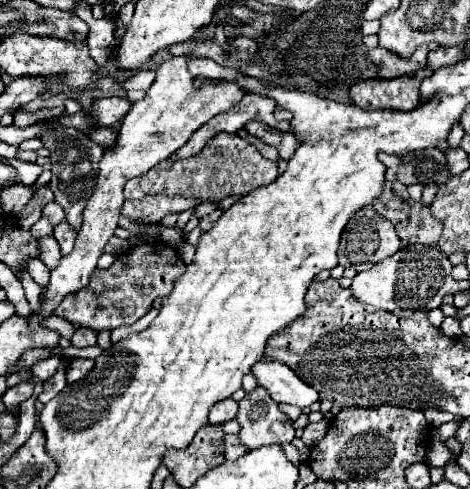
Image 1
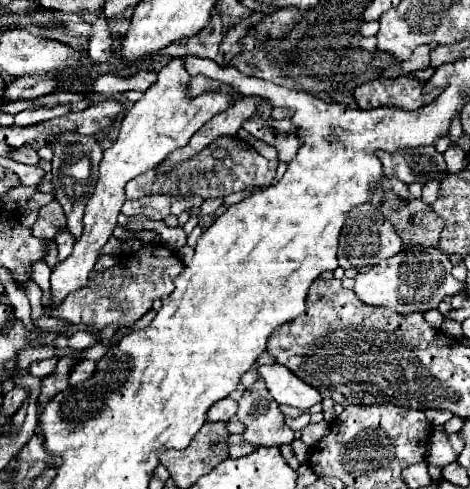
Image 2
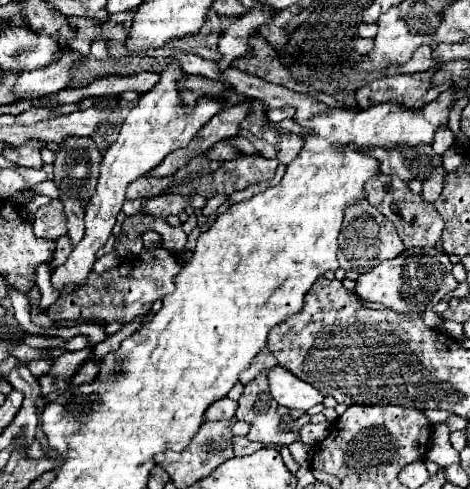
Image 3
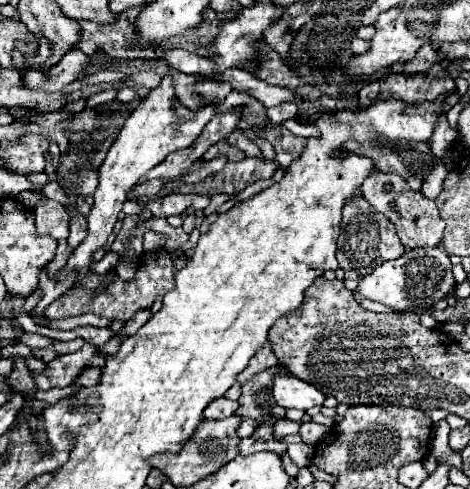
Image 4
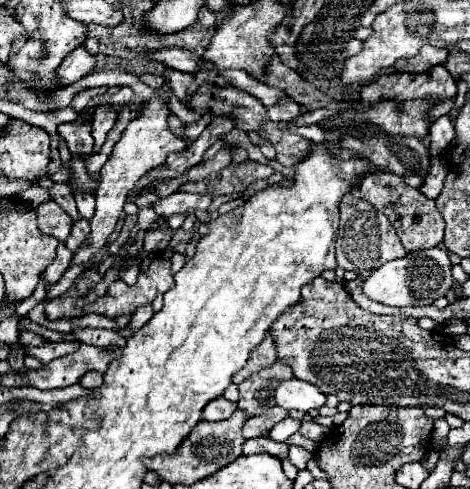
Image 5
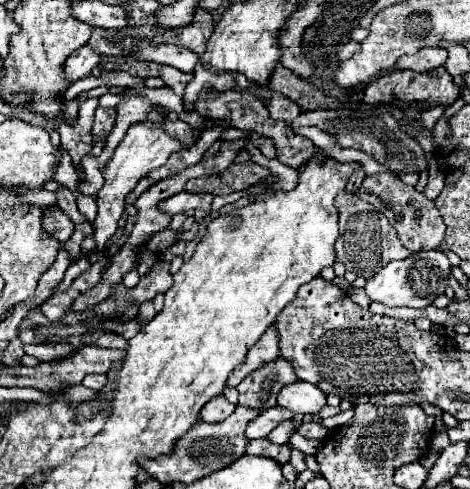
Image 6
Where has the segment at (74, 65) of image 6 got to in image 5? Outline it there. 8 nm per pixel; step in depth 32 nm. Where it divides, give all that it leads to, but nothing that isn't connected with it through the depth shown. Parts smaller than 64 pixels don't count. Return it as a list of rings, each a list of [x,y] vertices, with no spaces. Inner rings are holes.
[[[80,46],[74,52],[70,52],[64,58],[64,62],[60,64],[60,68],[58,68],[60,70],[58,72],[60,82],[62,84],[72,84],[72,82],[84,78],[86,74],[90,74],[94,70],[94,66],[96,66],[96,56],[90,54],[84,46]]]

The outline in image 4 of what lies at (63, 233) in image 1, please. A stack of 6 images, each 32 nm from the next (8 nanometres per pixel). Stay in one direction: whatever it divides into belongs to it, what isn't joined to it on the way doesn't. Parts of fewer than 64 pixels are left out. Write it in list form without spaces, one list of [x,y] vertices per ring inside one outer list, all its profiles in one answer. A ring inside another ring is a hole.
[[[60,240],[60,242],[58,242],[58,250],[56,250],[56,256],[54,256],[54,260],[48,264],[48,268],[46,268],[50,280],[52,280],[52,276],[56,276],[56,272],[58,272],[60,268],[64,268],[64,264],[68,262],[68,256],[70,256],[70,254],[72,254],[72,248],[68,246],[68,242],[66,242],[66,240]]]

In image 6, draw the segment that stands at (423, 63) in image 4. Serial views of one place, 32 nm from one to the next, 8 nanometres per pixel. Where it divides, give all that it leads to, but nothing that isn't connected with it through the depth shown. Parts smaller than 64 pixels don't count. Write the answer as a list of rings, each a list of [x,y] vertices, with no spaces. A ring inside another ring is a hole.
[[[422,48],[414,54],[414,72],[428,72],[444,66],[448,52],[444,48]]]

